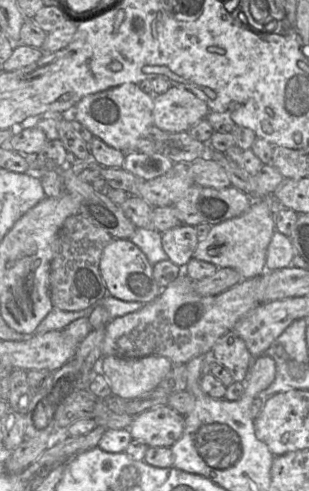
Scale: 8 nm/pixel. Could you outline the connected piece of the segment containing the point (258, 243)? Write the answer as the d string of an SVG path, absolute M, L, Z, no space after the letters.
M273 194L271 197L263 197L260 200L254 200L252 205L250 206L250 208L247 211L245 211L243 214L241 214L237 217L228 219L226 221L223 221L221 223L212 225L212 228L209 231L206 238L198 242L197 247L194 251L193 257L198 260L201 260L201 261L212 263L212 264L216 265L218 268L226 268L226 267L233 268L240 273L240 275L243 277L243 279L250 279L250 278L262 275L264 273L264 271L266 270L267 249L268 249L268 246L272 239L272 236L273 236L274 232L276 231L275 220L274 220L274 211L276 208L285 208L285 207L281 207L277 203L277 201L273 197Z

